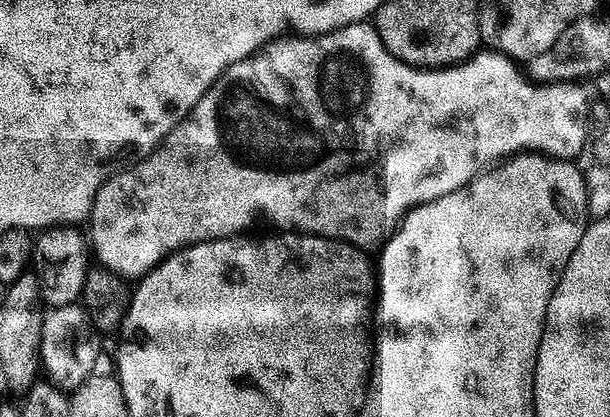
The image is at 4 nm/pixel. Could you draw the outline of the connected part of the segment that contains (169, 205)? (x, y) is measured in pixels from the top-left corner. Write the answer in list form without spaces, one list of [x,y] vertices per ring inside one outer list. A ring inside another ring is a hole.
[[[366,22],[345,24],[335,32],[323,32],[317,36],[286,34],[270,41],[248,58],[228,66],[228,70],[224,70],[212,82],[200,102],[196,102],[194,109],[166,135],[166,139],[149,156],[123,167],[102,181],[88,217],[88,240],[92,252],[94,250],[98,255],[97,263],[103,268],[111,268],[117,276],[123,278],[145,276],[164,257],[188,244],[237,236],[243,230],[250,230],[258,220],[258,212],[268,223],[275,224],[275,229],[278,230],[297,230],[303,234],[345,240],[347,244],[355,246],[377,245],[410,209],[460,190],[479,172],[489,169],[503,158],[533,151],[554,159],[575,159],[574,156],[584,144],[588,112],[588,94],[582,86],[578,82],[535,84],[515,61],[503,52],[493,50],[479,50],[470,59],[445,68],[416,68],[396,59],[384,46],[377,30]]]

